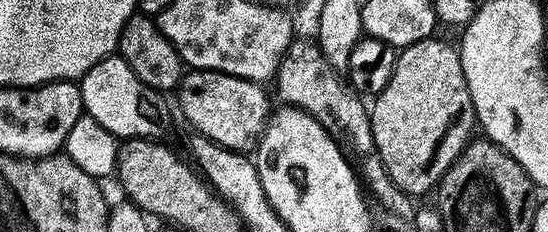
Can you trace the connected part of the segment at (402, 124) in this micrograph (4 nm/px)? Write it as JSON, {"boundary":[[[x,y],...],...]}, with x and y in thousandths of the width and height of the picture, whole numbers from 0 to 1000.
{"boundary":[[[799,172],[768,177],[724,233],[714,353],[695,405],[681,422],[675,470],[679,582],[684,586],[690,664],[717,789],[754,858],[766,858],[776,832],[790,836],[797,819],[810,754],[825,741],[843,655],[867,603],[869,560],[874,552],[838,216]]]}

